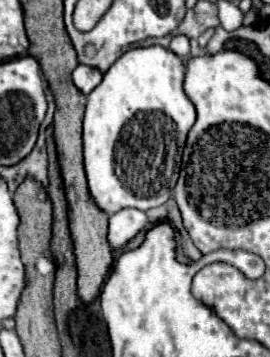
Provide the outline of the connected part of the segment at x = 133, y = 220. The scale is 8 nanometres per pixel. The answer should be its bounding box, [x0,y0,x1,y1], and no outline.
[108,208,148,250]

